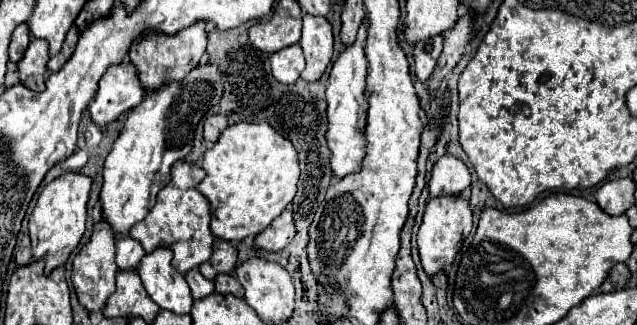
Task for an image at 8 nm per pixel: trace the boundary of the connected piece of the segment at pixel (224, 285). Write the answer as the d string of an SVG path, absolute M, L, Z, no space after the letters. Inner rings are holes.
M220 275L214 279L214 283L216 283L216 293L232 293L236 297L244 297L244 289L234 275Z

